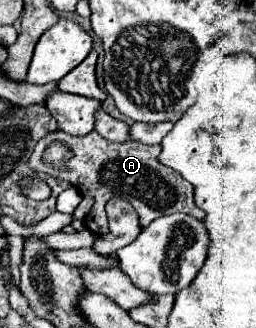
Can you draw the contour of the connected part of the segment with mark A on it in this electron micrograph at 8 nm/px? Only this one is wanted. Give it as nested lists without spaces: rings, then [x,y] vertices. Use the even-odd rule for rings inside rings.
[[[56,132],[56,134],[48,134],[46,140],[40,140],[36,144],[36,150],[30,158],[30,166],[36,172],[46,172],[50,176],[70,180],[82,194],[88,194],[94,198],[94,206],[88,214],[90,220],[96,224],[96,226],[88,226],[94,234],[108,234],[108,224],[104,220],[104,206],[106,206],[106,200],[110,200],[110,198],[126,198],[140,216],[140,228],[146,228],[152,220],[174,214],[174,212],[184,212],[184,214],[190,214],[190,216],[202,220],[204,212],[200,212],[194,206],[192,184],[188,184],[184,178],[180,178],[178,172],[164,168],[156,160],[158,154],[160,154],[160,146],[144,146],[144,144],[136,144],[136,142],[122,142],[122,144],[108,142],[108,140],[100,138],[98,132],[90,132],[88,136],[82,136],[82,138],[68,136],[64,132]],[[56,138],[60,138],[72,152],[72,156],[68,160],[68,168],[58,170],[58,172],[52,164],[42,162],[44,150]]]

